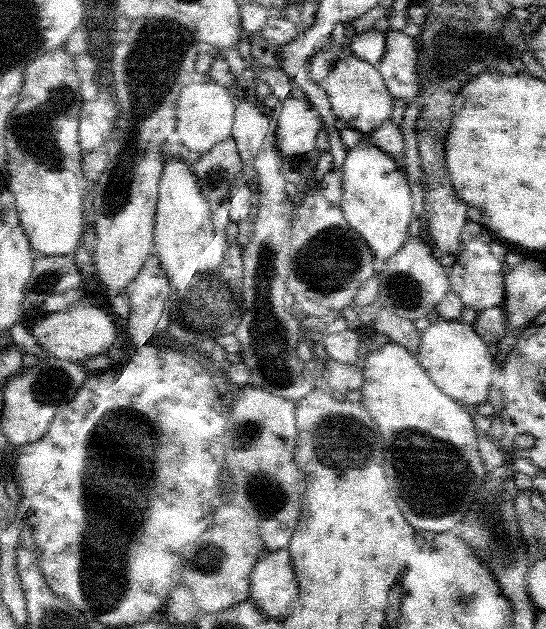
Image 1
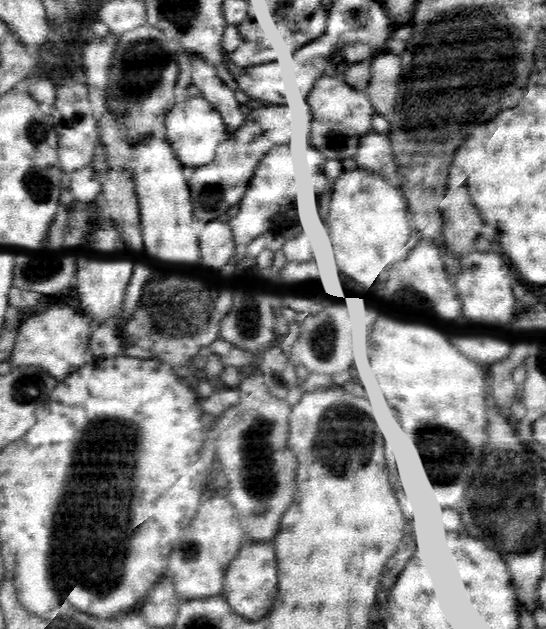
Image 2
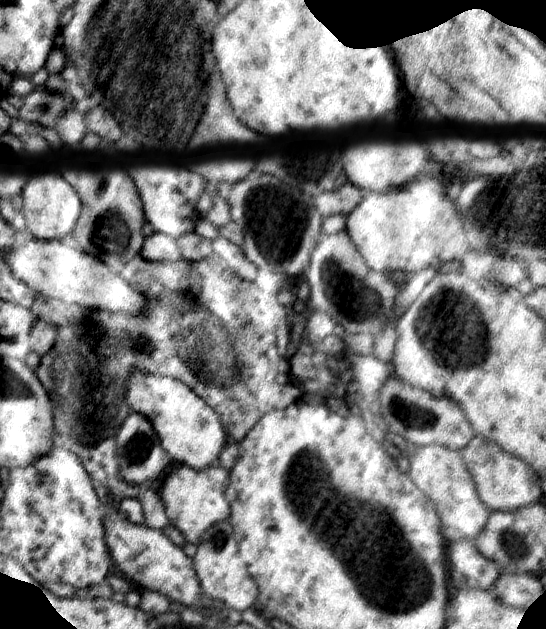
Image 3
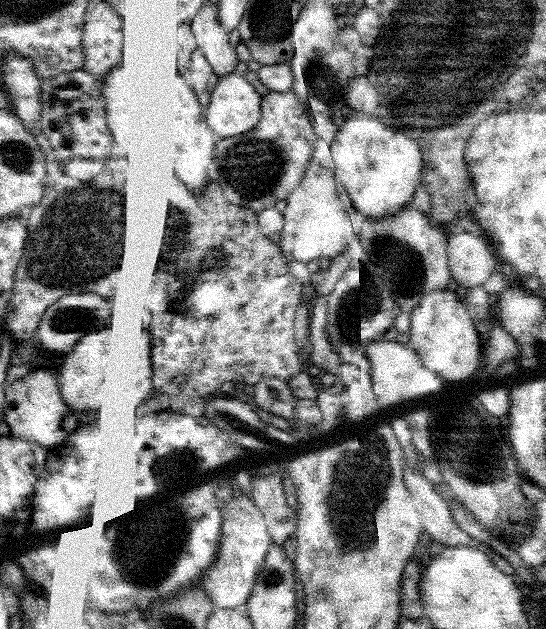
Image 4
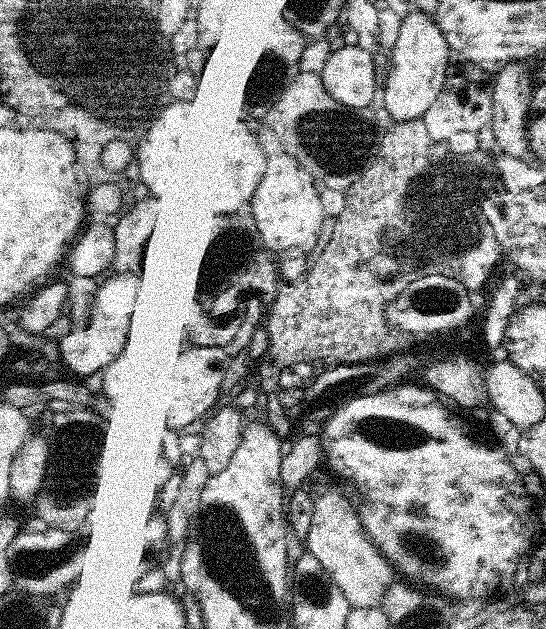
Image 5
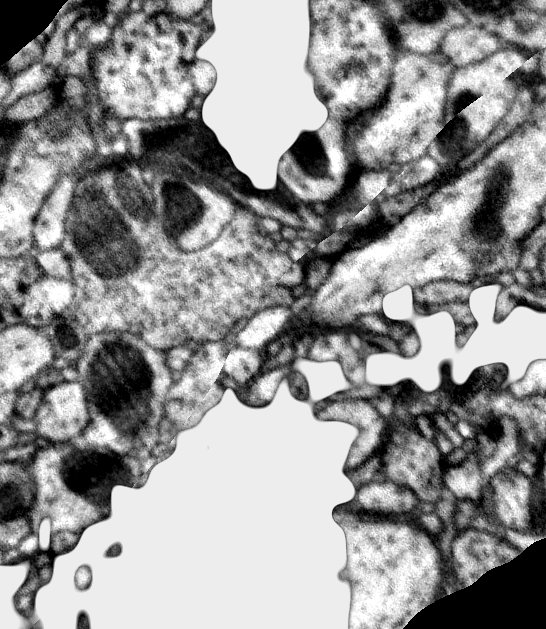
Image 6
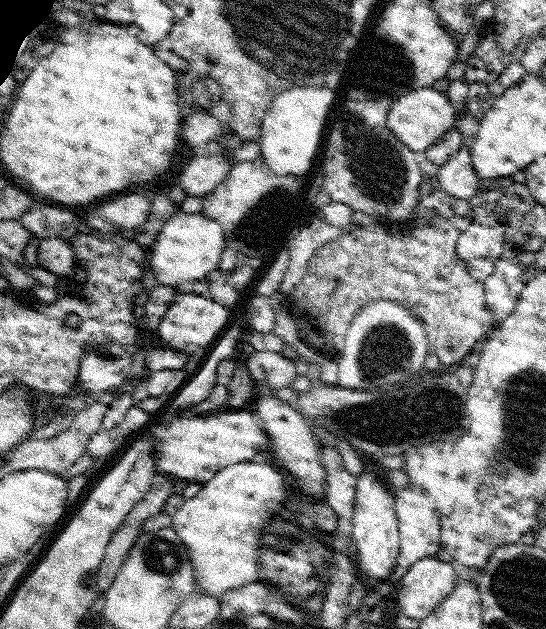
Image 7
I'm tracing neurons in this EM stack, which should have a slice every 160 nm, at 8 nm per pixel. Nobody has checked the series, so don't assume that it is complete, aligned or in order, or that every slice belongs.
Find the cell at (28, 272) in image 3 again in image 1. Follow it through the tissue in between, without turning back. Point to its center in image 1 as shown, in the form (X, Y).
(185, 235)

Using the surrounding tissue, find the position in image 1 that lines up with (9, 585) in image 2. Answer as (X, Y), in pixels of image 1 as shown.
(34, 569)

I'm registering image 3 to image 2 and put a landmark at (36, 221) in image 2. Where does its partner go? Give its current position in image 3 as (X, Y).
(54, 411)

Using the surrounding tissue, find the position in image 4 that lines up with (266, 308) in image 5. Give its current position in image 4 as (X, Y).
(311, 323)

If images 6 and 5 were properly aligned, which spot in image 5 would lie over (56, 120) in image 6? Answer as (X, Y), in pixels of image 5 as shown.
(542, 242)

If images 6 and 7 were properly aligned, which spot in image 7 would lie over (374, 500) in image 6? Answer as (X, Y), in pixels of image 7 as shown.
(117, 203)

